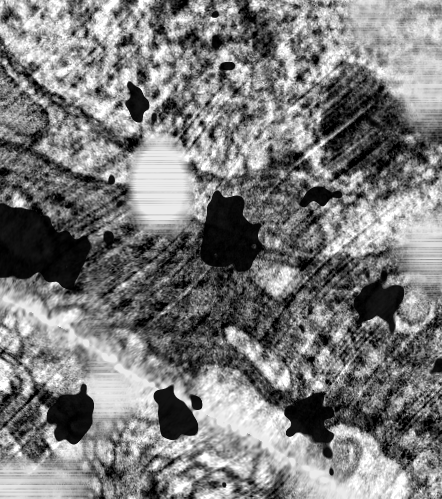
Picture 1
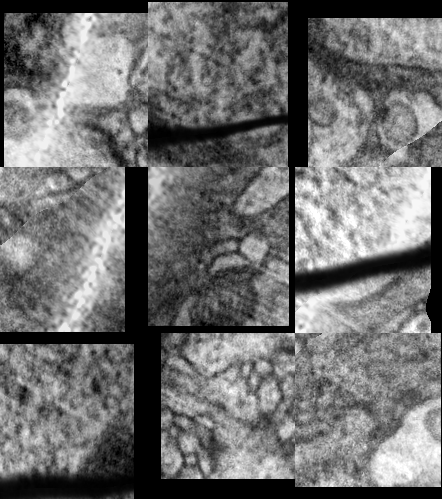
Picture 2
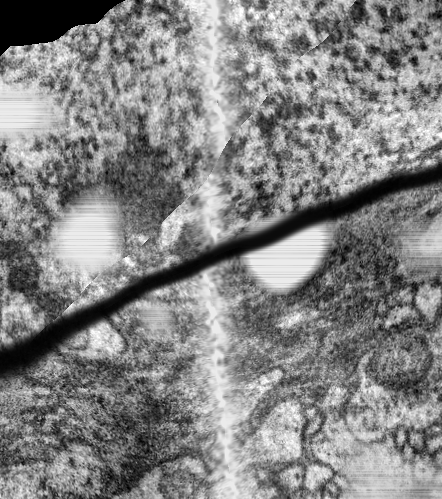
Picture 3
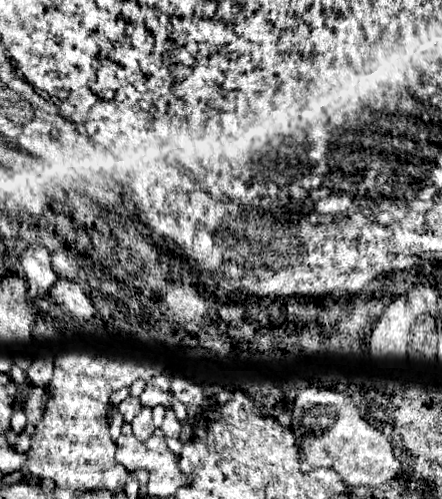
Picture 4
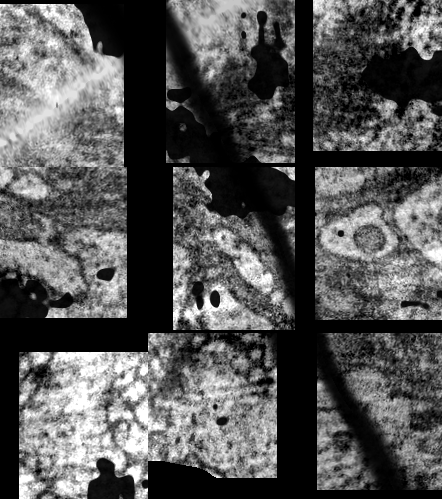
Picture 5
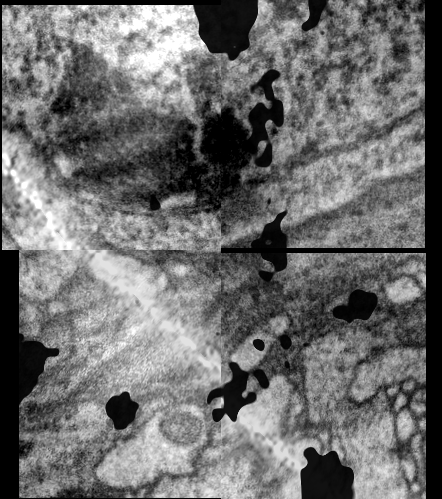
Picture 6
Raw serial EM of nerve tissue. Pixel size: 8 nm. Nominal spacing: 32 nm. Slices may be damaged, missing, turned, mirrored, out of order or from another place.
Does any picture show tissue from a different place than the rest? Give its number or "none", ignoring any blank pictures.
none

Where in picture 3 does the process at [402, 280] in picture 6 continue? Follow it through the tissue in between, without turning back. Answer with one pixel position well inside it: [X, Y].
[395, 317]

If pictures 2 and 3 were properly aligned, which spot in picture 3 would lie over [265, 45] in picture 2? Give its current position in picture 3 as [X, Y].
[264, 143]

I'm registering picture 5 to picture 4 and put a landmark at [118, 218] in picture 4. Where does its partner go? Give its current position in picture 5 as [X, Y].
[85, 129]

